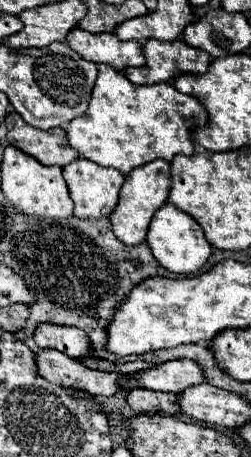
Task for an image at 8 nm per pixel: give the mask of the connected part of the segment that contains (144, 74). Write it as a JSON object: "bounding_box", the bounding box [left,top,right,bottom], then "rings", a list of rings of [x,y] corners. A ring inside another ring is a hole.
{"bounding_box":[124,39,212,85],"rings":[[[150,39],[144,43],[144,57],[144,67],[128,67],[128,71],[124,71],[124,75],[136,85],[168,83],[184,73],[206,73],[212,61],[206,51],[188,47],[182,39],[172,43]]]}

